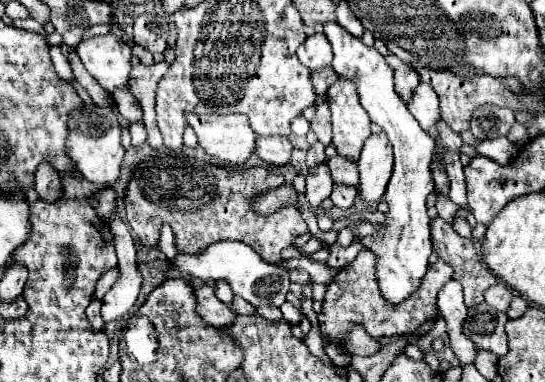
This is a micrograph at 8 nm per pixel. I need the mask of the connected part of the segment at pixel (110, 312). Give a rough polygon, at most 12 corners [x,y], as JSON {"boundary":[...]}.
{"boundary":[[118,209],[110,231],[118,253],[120,279],[102,299],[110,323],[136,303],[142,277],[136,249]]}

